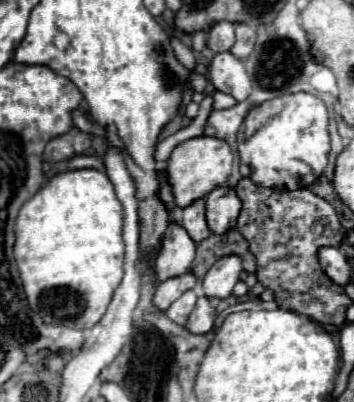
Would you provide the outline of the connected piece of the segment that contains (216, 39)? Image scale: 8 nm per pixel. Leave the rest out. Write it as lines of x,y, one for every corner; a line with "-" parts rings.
220,21
208,31
208,47
214,53
228,51
234,45
234,23
230,21

